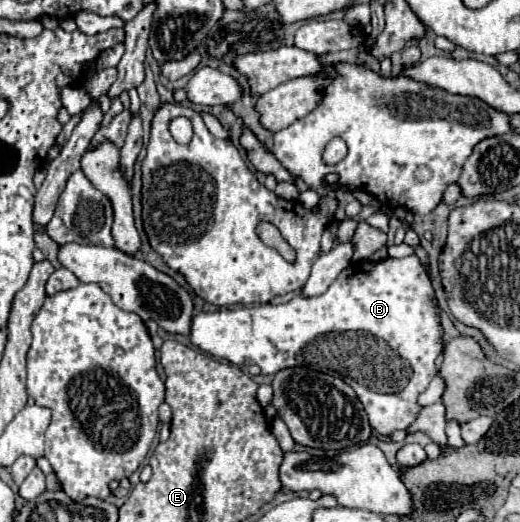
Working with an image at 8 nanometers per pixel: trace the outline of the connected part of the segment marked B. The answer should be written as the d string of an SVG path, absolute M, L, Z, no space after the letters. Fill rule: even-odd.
M408 256L408 258L384 258L380 262L374 262L370 266L370 260L362 260L362 262L352 262L348 268L344 268L338 278L330 284L330 288L320 294L320 296L314 296L314 298L292 298L290 302L286 304L260 304L260 306L244 306L244 308L222 308L220 312L200 312L192 318L192 330L190 330L190 342L216 356L216 358L224 358L236 366L244 366L244 364L258 364L262 374L276 374L284 368L290 368L290 366L306 366L306 368L312 368L312 370L324 370L328 372L330 376L338 376L340 380L344 380L348 386L354 388L356 396L360 398L366 414L368 414L368 420L370 420L370 426L374 430L378 430L380 434L384 436L390 436L394 430L406 430L418 416L420 412L420 406L416 404L416 396L420 392L424 392L424 388L428 388L430 380L438 374L436 370L436 358L440 356L442 348L444 348L444 328L440 324L440 310L438 310L438 304L436 304L436 294L434 294L434 288L432 288L432 282L430 282L430 276L426 272L426 268L422 266L422 262L418 260L418 256Z

